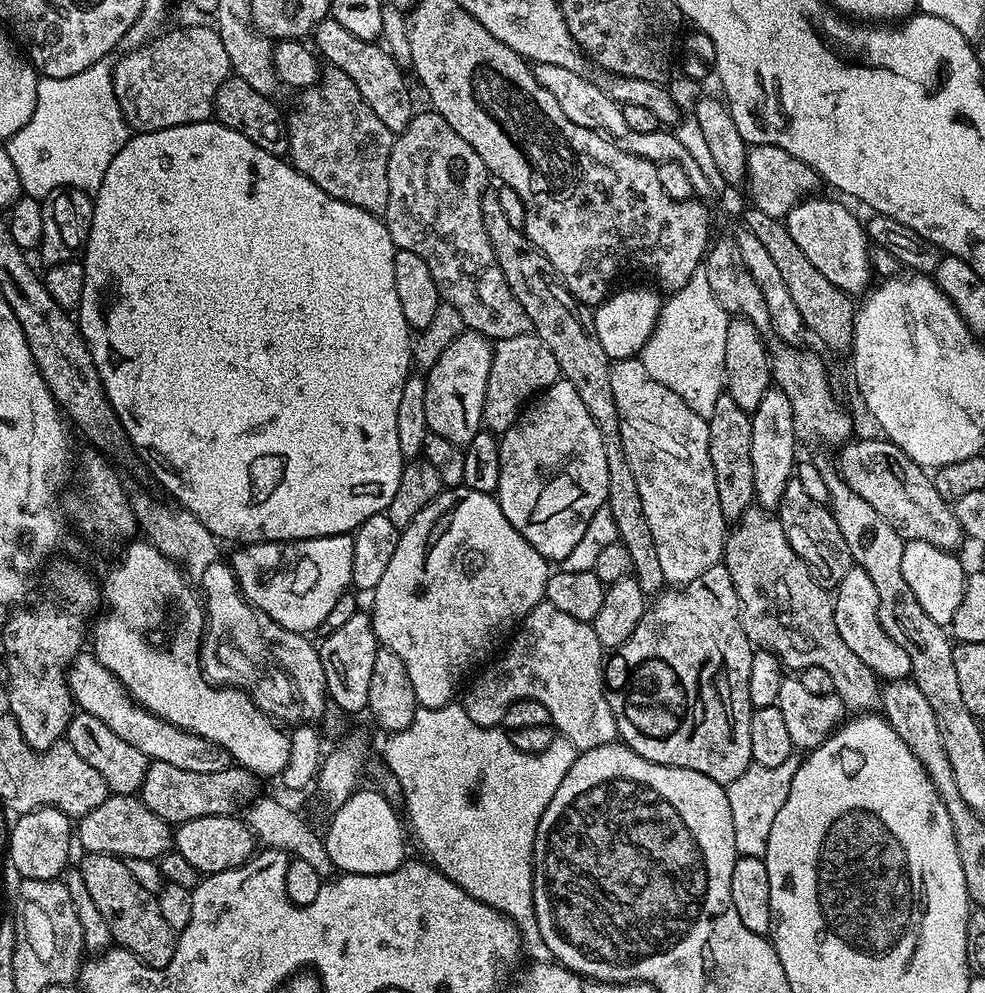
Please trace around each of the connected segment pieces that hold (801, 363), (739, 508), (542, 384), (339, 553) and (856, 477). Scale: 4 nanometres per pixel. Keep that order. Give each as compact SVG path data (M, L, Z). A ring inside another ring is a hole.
M780 346L771 353L772 378L775 387L784 391L793 407L794 426L801 441L817 440L820 444L840 446L849 439L852 420L832 397L832 384L824 364L812 352L799 352L796 346Z
M722 394L718 398L718 406L714 406L714 414L709 418L710 458L716 471L718 482L718 502L722 506L725 521L739 520L743 512L753 507L756 499L754 490L754 462L750 462L750 438L752 437L752 417L742 410L734 398Z
M535 334L499 341L492 349L490 378L486 382L483 427L493 434L503 434L533 397L543 393L545 388L559 379L560 363Z
M351 535L319 536L309 540L285 540L270 544L245 544L235 549L230 565L239 580L240 591L255 608L265 612L279 626L303 634L312 634L324 623L326 614L352 582L352 559L354 542Z
M887 438L880 440L860 440L857 444L848 442L839 449L840 452L840 469L838 475L844 480L858 498L864 498L874 506L876 513L891 526L898 535L905 540L921 540L930 542L930 546L938 546L942 550L955 553L956 547L960 543L965 543L966 537L962 526L958 522L953 505L938 494L938 490L932 485L929 473L920 465L916 464L911 458L900 449L897 444L892 443Z

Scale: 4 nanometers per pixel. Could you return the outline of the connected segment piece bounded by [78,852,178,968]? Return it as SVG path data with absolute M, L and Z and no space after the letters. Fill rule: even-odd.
M89 852L85 860L78 864L82 882L90 890L90 898L98 905L106 926L110 926L113 941L127 952L133 952L144 964L151 968L164 968L174 958L178 932L172 929L162 918L159 899L147 892L130 874L127 863L119 856L110 856L106 852Z

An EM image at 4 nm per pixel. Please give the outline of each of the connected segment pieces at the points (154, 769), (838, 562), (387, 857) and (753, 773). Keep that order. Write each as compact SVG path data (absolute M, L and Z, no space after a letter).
M153 760L146 770L138 796L147 808L158 814L158 818L179 826L194 818L229 815L239 800L248 802L257 795L256 784L258 777L239 766L229 766L214 774L198 774L194 770L178 770L178 766L170 766L170 762Z
M793 478L786 486L778 509L778 519L784 525L790 546L825 585L836 586L842 578L846 578L848 571L854 567L850 546L846 546L842 530L838 530L838 522L832 517L831 507L814 502L814 498L806 494L800 480Z
M357 790L353 792L351 798L341 808L335 809L333 816L336 817L333 818L328 832L326 831L328 857L333 869L344 874L353 872L363 876L377 876L378 874L392 872L399 864L404 863L406 859L406 853L404 853L404 832L406 836L406 828L402 823L401 813L398 808L398 813L396 813L396 808L392 804L395 803L385 796L383 791L363 792L363 790Z
M796 758L782 762L782 766L762 766L751 763L746 771L738 774L738 778L734 778L734 782L727 784L730 814L734 817L734 842L740 856L762 858L766 854L770 828L774 826L774 818L778 818L778 810L782 810L790 794L790 782L794 782L794 774L799 765L800 760Z

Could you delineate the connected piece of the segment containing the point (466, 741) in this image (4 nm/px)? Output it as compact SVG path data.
M460 702L443 704L440 708L417 707L414 722L410 722L406 730L391 733L387 739L384 744L387 771L400 786L407 827L411 835L413 832L420 839L432 867L462 886L466 894L478 898L503 916L509 916L518 926L523 947L532 951L531 959L537 964L549 963L552 955L546 942L542 942L538 914L534 914L534 838L538 822L554 794L558 794L558 786L562 786L562 780L576 760L578 749L568 740L556 738L551 747L542 752L524 752L514 747L507 733L499 727L483 728L470 722Z

